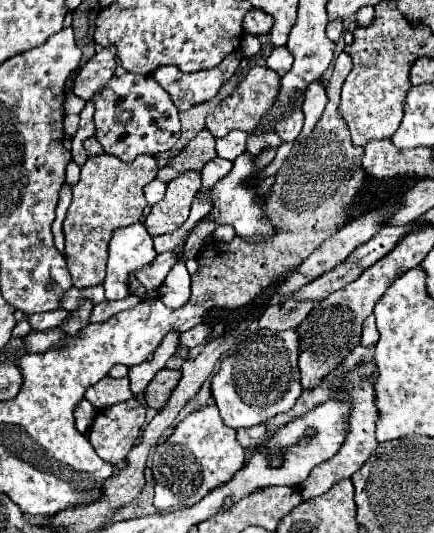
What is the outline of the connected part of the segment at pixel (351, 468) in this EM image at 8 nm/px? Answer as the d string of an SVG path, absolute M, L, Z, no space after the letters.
M365 359L363 365L359 365L353 373L347 375L347 379L345 379L341 385L337 385L335 395L341 393L341 389L343 389L343 391L349 391L351 403L353 403L351 419L349 419L349 423L351 423L349 435L347 435L343 447L339 449L339 453L337 453L333 459L329 459L329 461L325 461L325 463L321 463L319 467L315 467L315 469L311 471L311 475L299 485L301 497L303 497L305 501L315 499L315 497L327 493L335 483L339 483L339 481L351 477L351 475L375 453L375 449L377 449L377 439L375 439L375 415L377 415L377 407L375 407L375 393L373 393L373 383L375 383L373 373L375 373L375 363L373 363L373 359Z

